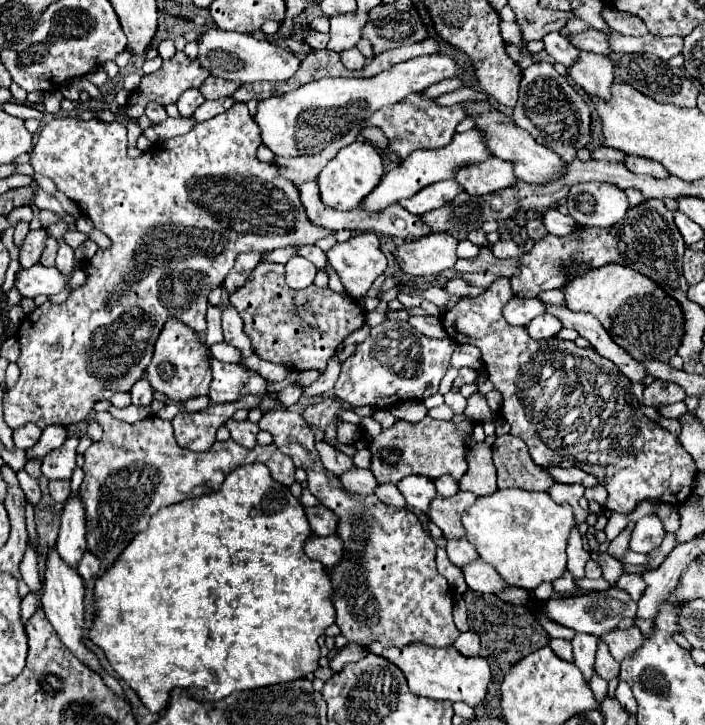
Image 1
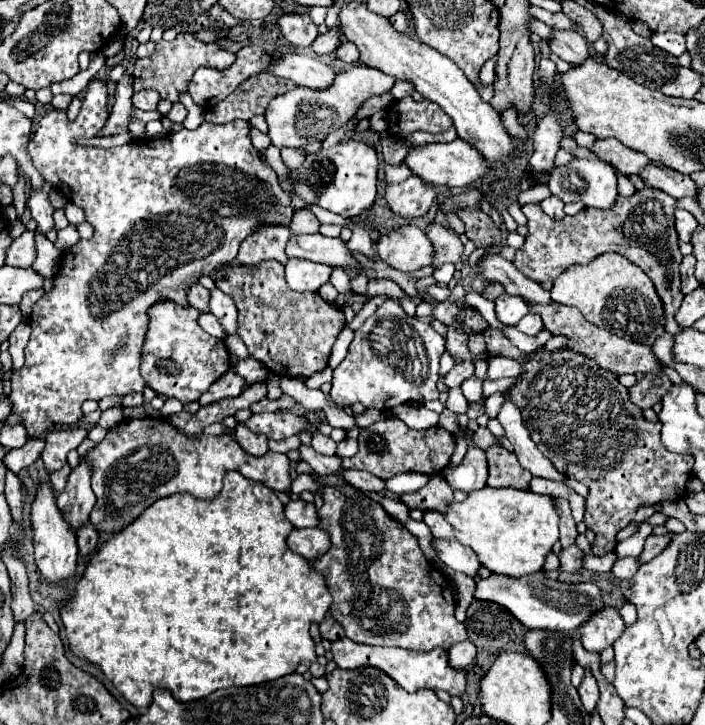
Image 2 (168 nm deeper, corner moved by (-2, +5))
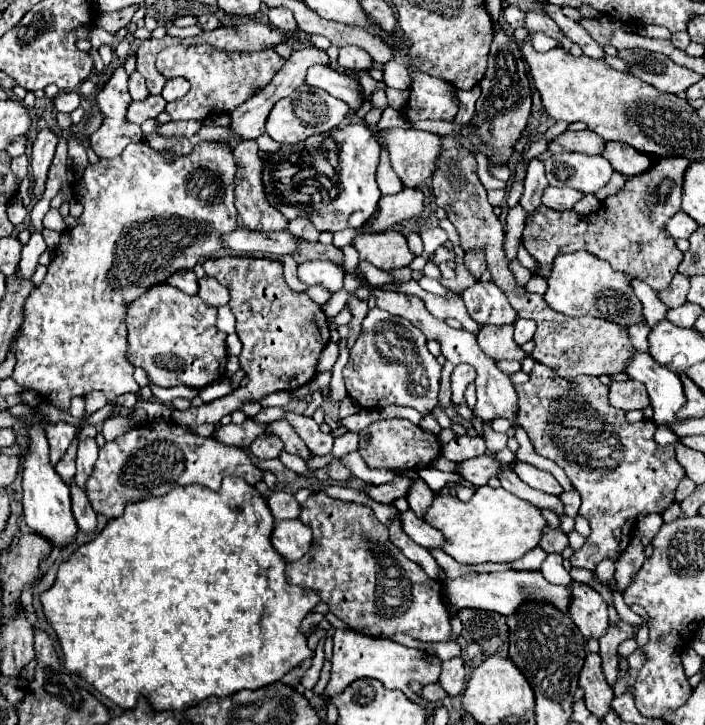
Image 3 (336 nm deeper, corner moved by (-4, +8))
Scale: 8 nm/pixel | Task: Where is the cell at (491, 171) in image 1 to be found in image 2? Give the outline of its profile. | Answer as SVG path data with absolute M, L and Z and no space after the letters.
M455 139L453 143L427 143L413 147L407 157L405 165L411 169L413 175L423 179L429 185L447 185L447 187L467 187L477 179L483 179L485 173L489 171L485 159L477 149L473 149L469 143Z

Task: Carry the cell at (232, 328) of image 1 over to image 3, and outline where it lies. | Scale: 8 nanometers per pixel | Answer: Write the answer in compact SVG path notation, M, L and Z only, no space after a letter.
M209 276L199 280L199 296L209 306L215 306L215 308L225 306L229 302L229 290L223 284L215 282L215 278L209 278Z

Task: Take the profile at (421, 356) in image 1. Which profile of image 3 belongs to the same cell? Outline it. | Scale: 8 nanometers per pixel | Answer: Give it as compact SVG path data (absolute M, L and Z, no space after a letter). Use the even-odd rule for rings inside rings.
M377 306L365 316L343 374L349 396L363 408L379 408L387 402L409 406L425 414L437 404L441 366L427 350L425 334L407 322L407 318L395 318ZM409 338L413 338L415 350L409 350Z

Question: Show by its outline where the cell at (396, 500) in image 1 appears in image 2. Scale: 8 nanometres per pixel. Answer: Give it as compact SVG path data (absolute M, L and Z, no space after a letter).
M345 469L341 473L341 477L349 485L353 485L353 487L357 487L361 491L377 491L377 493L385 491L383 481L379 477L373 477L373 473L365 473L365 471L357 471L357 469Z

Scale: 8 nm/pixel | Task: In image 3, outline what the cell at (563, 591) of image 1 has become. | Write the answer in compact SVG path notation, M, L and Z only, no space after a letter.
M537 546L535 550L527 552L525 558L521 558L521 560L517 560L517 562L513 562L513 564L507 564L507 566L513 568L513 570L539 570L545 558L547 558L547 552Z

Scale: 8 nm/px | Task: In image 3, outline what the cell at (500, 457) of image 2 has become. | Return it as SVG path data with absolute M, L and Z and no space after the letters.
M477 456L477 458L471 458L471 460L465 460L461 466L459 466L459 474L469 480L473 486L483 486L489 482L489 478L493 476L499 476L501 470L505 468L513 468L513 464L499 464L495 458L491 456Z

